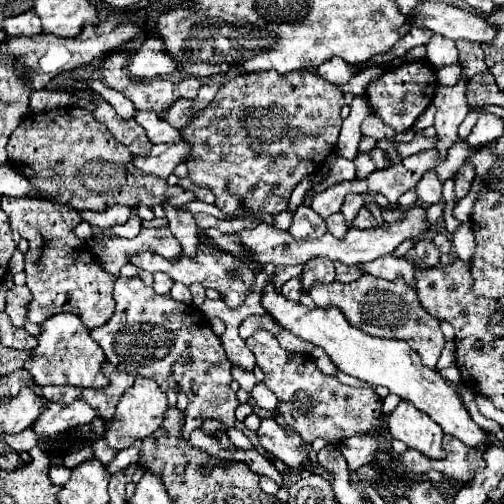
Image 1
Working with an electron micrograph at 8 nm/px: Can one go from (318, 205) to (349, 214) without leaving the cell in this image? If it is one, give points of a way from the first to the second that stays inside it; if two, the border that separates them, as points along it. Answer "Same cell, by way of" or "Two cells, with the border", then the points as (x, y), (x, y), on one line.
Two cells, with the border (340, 212), (340, 209), (342, 208), (342, 205), (344, 204), (344, 201), (346, 200), (346, 197), (348, 195), (362, 194)

